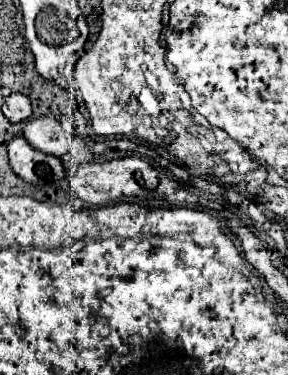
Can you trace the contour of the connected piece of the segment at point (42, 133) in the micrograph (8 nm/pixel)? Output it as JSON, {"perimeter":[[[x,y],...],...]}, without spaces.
{"perimeter":[[[42,116],[24,124],[24,138],[40,152],[62,158],[68,152],[70,136],[54,116]]]}

